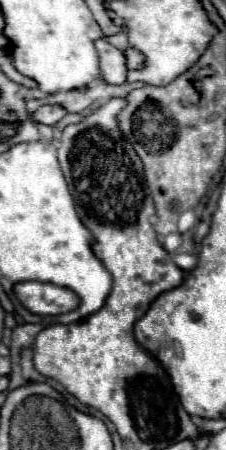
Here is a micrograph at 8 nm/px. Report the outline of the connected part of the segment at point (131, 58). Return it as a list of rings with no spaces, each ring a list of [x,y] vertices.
[[[129,48],[129,50],[125,50],[125,56],[127,56],[127,62],[131,68],[143,68],[145,66],[145,56],[139,50]]]

